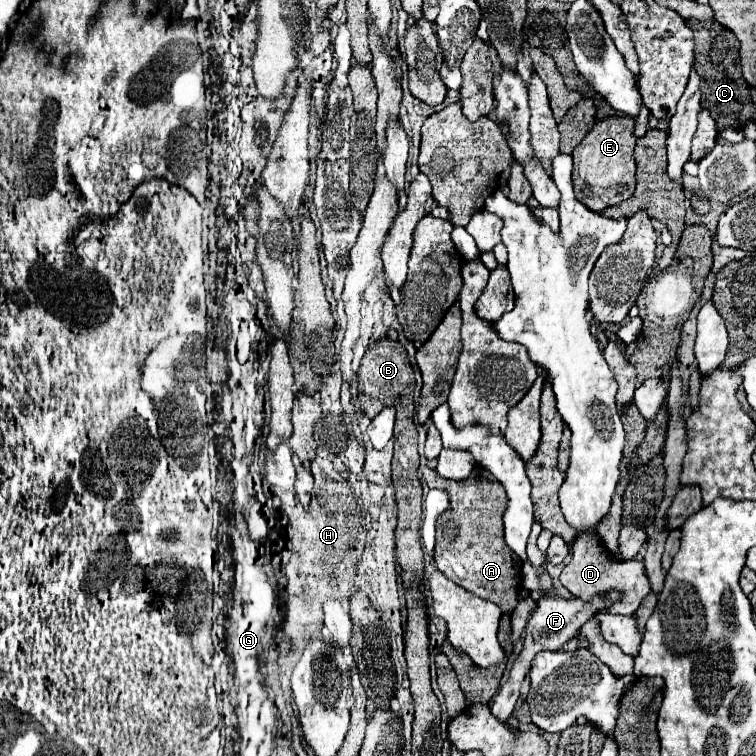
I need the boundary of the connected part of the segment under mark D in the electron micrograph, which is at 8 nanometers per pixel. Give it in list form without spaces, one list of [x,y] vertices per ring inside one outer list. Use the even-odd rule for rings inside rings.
[[[596,529],[582,533],[574,541],[572,561],[562,571],[562,585],[582,601],[592,601],[594,595],[606,595],[614,591],[620,593],[620,599],[606,609],[608,613],[620,613],[620,615],[634,615],[640,601],[650,593],[650,581],[648,575],[644,573],[644,563],[620,561],[614,555],[610,555]]]

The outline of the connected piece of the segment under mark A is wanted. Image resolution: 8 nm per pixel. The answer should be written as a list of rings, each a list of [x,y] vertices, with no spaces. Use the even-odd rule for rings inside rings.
[[[424,469],[424,479],[428,487],[446,489],[450,493],[452,507],[442,513],[436,523],[436,551],[434,561],[438,569],[466,591],[496,603],[502,613],[512,613],[518,603],[520,583],[522,583],[522,561],[504,541],[504,511],[508,507],[508,497],[498,479],[490,479],[484,471],[476,469],[472,477],[464,481],[448,481],[436,475],[434,469]]]

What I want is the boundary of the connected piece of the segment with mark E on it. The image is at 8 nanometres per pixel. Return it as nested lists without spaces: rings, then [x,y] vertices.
[[[608,117],[598,119],[594,129],[584,137],[584,141],[574,149],[574,191],[576,197],[590,207],[592,211],[600,213],[610,205],[618,205],[626,201],[636,187],[636,163],[634,163],[634,127],[636,121],[632,117]]]

